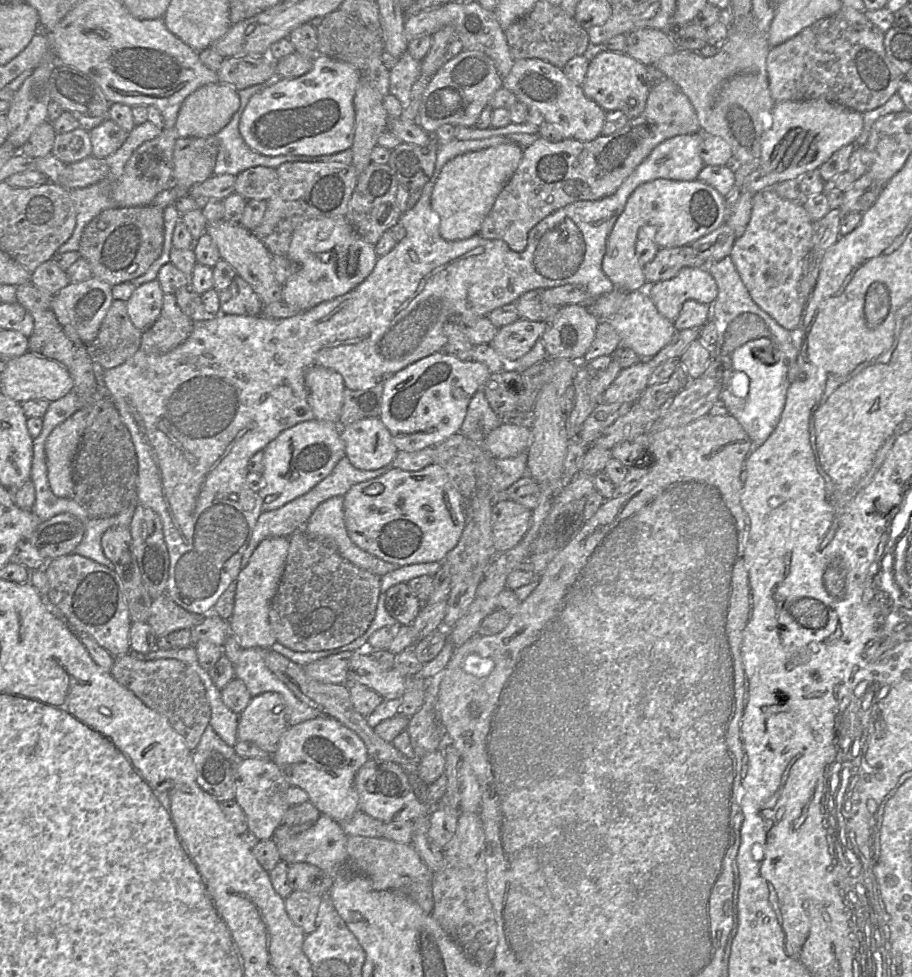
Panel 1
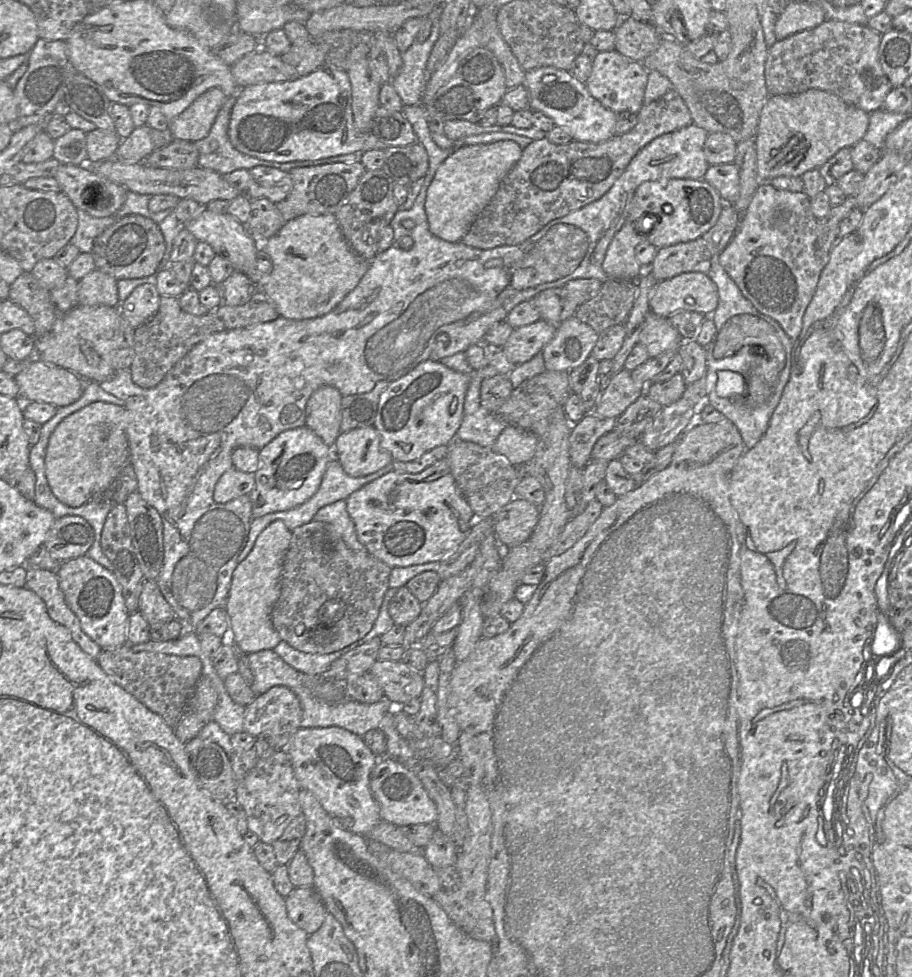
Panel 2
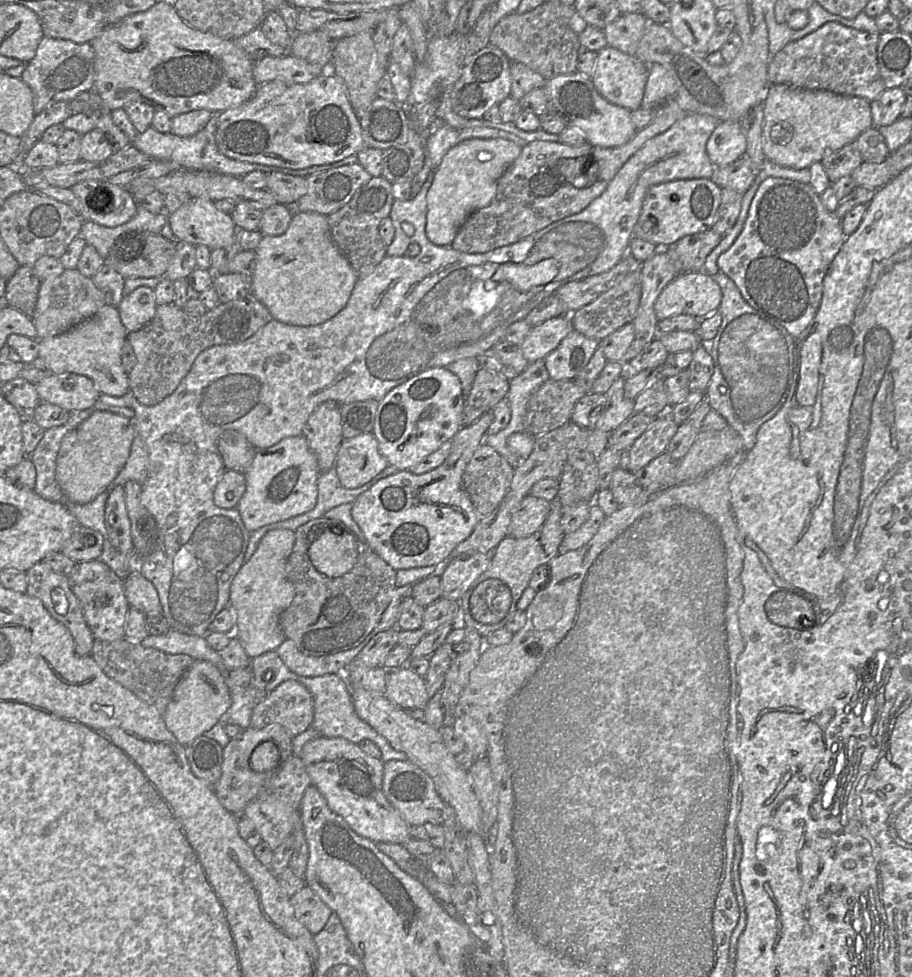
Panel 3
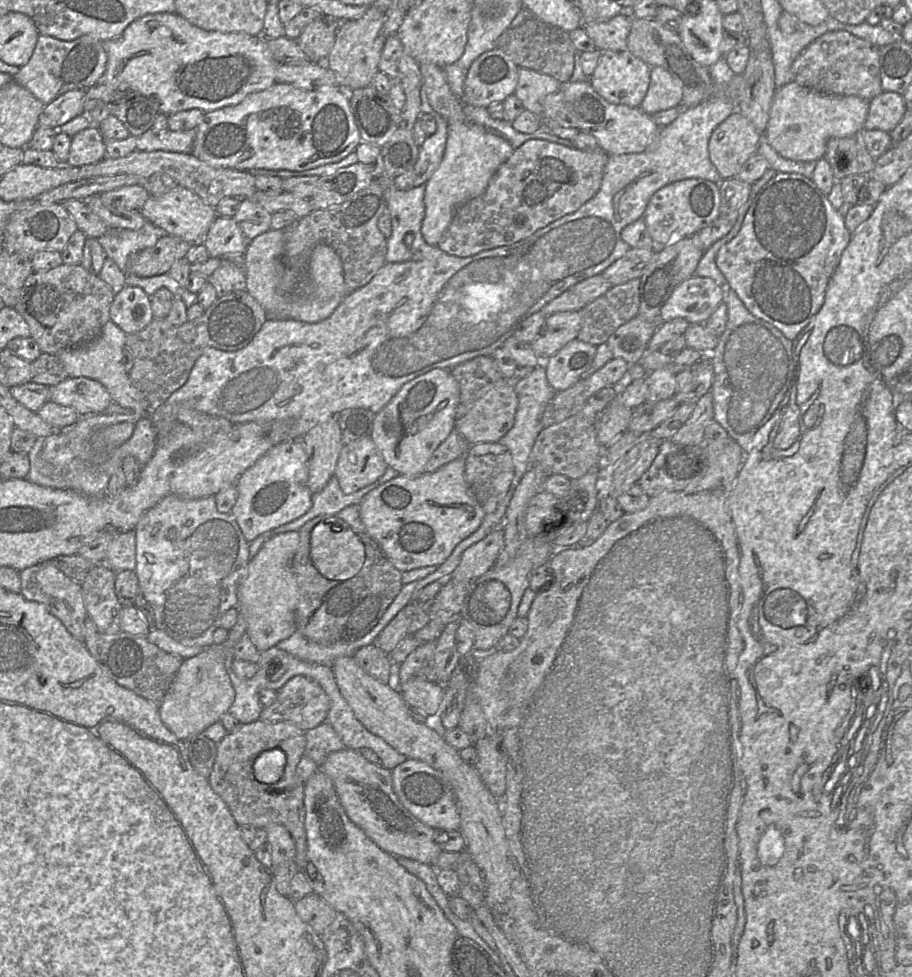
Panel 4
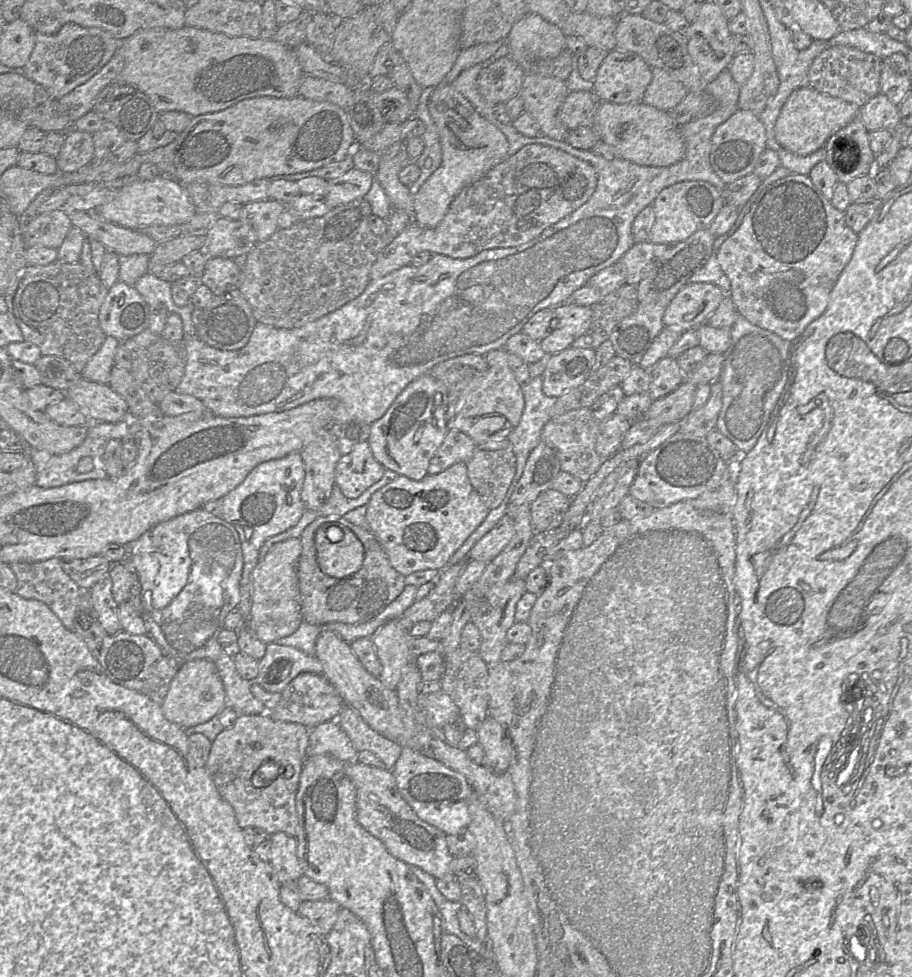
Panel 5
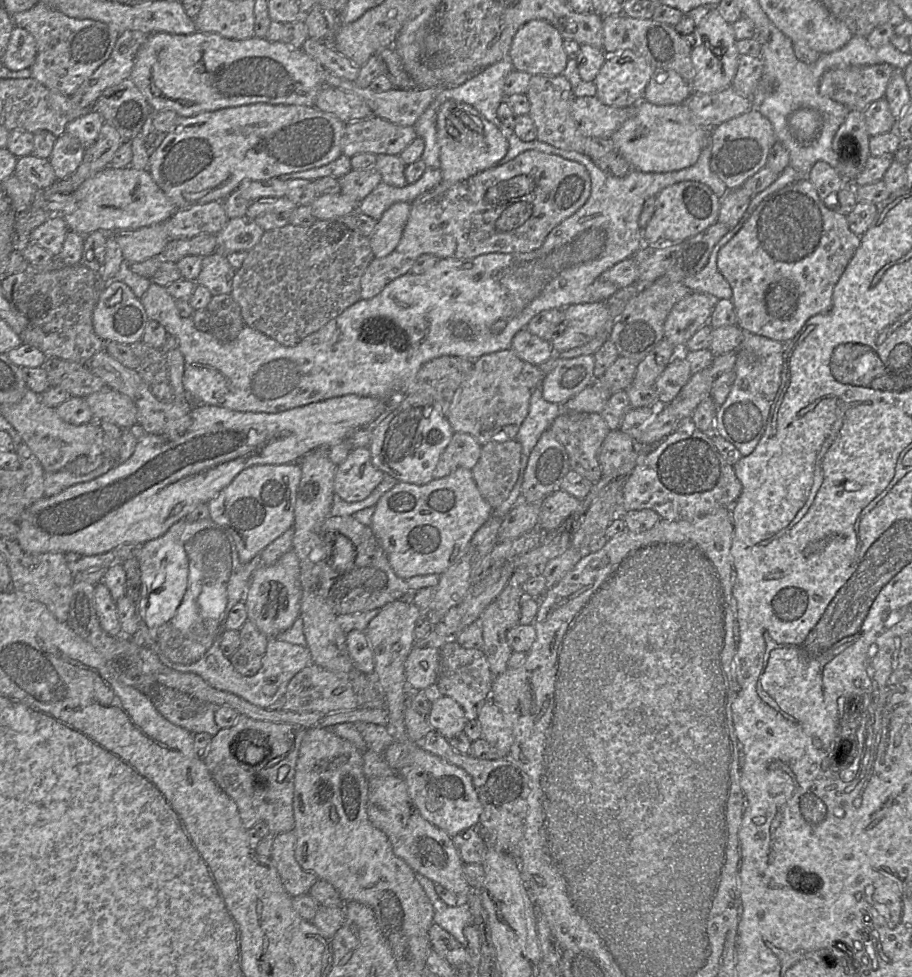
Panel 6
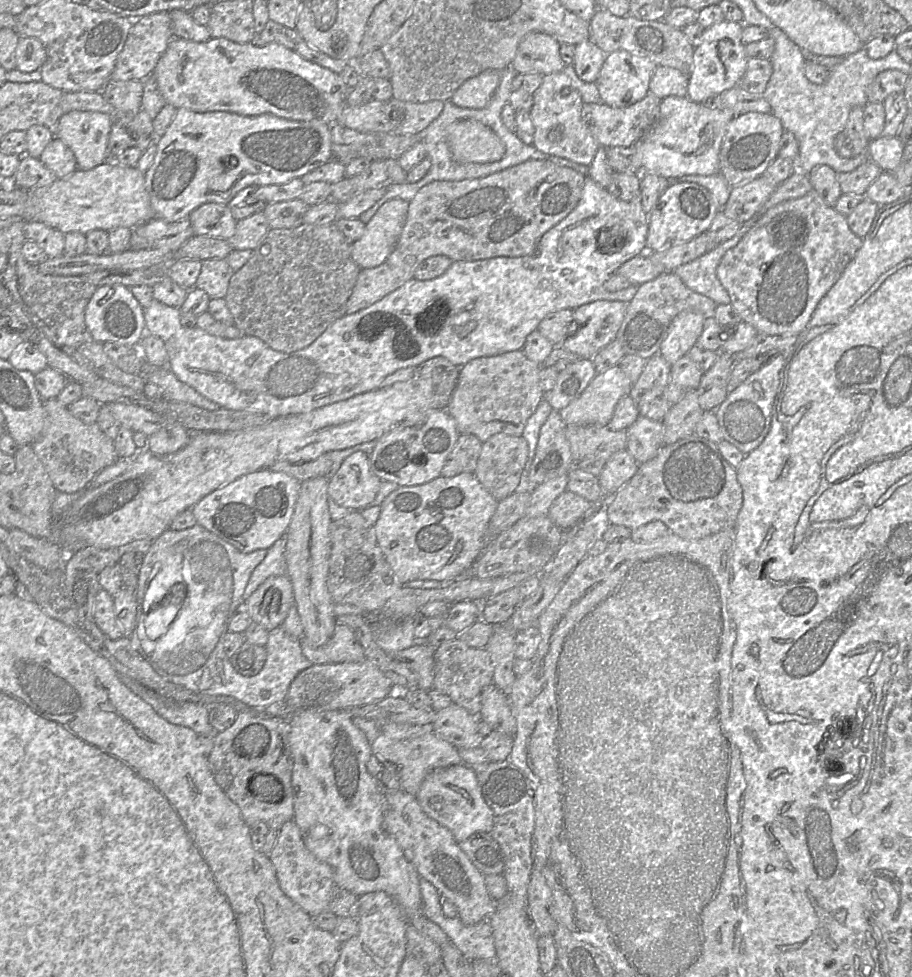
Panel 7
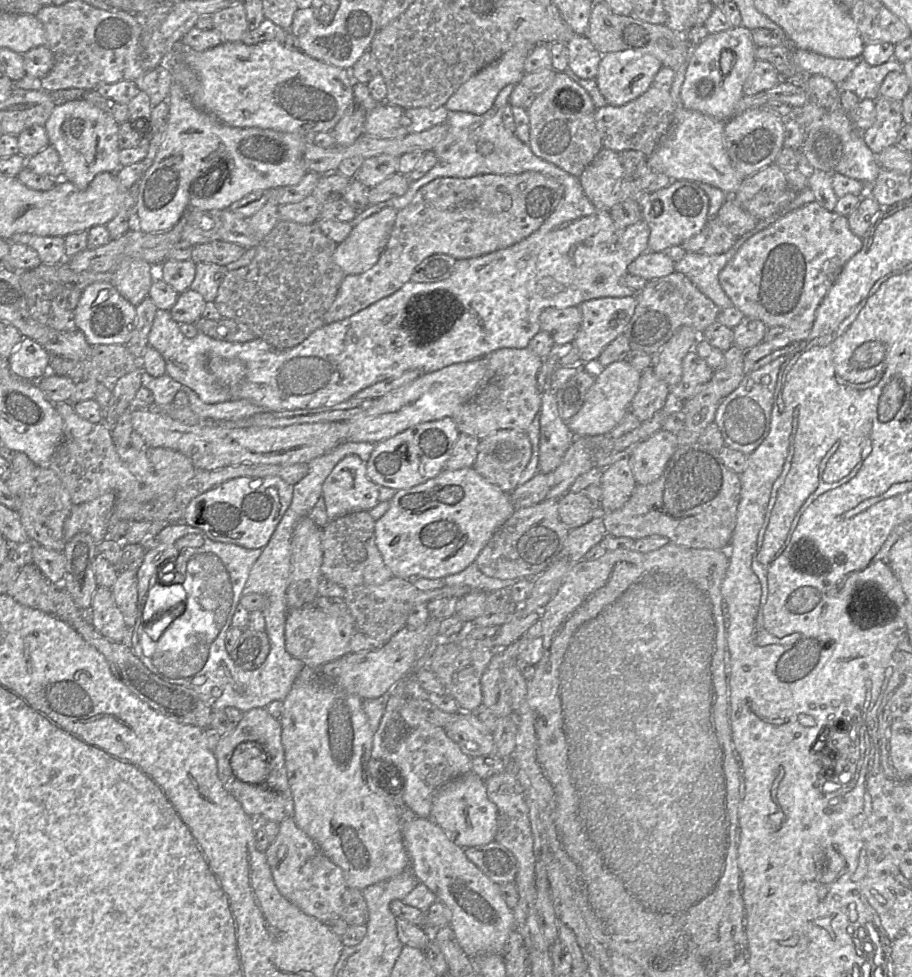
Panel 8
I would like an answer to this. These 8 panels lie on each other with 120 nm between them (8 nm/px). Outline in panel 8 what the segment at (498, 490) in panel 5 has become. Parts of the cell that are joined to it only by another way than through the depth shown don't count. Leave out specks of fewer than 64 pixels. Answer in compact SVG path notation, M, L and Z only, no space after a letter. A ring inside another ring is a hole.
M512 429L499 430L479 441L477 457L472 467L487 481L510 493L519 485L519 479L531 455L531 443L526 432Z

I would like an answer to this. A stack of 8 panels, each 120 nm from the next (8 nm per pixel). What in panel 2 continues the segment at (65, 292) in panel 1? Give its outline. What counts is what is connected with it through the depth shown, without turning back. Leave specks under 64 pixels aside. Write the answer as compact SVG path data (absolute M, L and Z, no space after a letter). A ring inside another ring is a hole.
M94 269L78 281L78 300L82 306L119 305L117 281L112 276Z

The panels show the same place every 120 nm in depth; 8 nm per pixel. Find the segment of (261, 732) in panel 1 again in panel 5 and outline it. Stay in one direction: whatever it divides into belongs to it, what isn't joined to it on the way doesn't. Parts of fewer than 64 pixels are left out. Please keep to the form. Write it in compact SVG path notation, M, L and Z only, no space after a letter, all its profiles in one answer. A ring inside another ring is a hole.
M303 672L282 691L278 705L268 714L275 720L301 724L308 729L337 719L345 703L324 675Z

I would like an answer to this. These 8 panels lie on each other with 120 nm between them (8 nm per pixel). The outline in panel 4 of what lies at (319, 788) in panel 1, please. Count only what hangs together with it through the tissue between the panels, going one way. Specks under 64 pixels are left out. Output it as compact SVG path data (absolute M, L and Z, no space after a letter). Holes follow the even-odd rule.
M344 748L330 753L319 766L333 782L339 801L349 819L376 845L393 856L402 856L435 866L442 852L431 828L401 803L393 789L392 772L382 765L369 762L358 750Z

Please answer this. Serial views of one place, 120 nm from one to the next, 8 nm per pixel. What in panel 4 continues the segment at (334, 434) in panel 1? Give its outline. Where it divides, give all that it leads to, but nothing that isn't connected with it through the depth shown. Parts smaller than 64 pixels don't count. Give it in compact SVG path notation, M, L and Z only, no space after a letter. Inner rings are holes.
M302 440L274 445L238 478L236 487L238 496L231 514L249 543L260 534L305 514L312 506L313 493L308 486L308 457Z

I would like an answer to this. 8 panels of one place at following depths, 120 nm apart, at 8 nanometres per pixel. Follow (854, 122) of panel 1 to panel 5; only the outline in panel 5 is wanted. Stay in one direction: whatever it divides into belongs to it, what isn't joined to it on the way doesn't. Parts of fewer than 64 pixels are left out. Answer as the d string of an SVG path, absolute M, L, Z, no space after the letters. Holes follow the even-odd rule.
M810 86L796 89L784 103L776 120L774 126L775 139L783 148L796 155L812 154L822 148L831 135L858 117L860 108L839 98L821 93Z

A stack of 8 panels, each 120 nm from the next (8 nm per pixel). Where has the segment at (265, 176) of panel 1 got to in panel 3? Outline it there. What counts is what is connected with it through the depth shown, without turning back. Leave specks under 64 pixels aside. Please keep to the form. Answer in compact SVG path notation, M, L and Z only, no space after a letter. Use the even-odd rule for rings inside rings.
M279 172L266 173L266 191L277 203L292 207L299 198L307 193L307 181L304 177L291 176Z

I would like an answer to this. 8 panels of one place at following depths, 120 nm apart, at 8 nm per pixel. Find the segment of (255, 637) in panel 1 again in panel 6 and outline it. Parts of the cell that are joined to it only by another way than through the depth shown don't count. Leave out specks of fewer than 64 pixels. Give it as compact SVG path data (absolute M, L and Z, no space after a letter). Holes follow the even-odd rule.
M290 549L275 563L260 565L254 572L245 592L247 617L268 638L292 626L300 617L301 584L300 566L296 553Z

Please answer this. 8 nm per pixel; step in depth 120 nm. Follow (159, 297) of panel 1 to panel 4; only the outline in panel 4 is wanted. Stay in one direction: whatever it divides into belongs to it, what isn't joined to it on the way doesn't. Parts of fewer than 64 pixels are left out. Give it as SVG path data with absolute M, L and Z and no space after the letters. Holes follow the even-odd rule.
M124 286L115 293L110 320L127 335L145 328L153 320L151 298L138 286Z

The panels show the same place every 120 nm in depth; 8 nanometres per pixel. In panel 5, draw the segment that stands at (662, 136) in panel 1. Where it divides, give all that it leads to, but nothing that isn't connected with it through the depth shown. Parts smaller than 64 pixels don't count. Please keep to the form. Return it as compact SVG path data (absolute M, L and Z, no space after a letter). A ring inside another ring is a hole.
M526 145L513 156L494 166L485 176L461 190L438 226L426 229L416 222L410 223L379 254L371 268L370 280L380 279L411 264L413 258L424 251L455 259L466 259L484 250L526 244L585 204L596 187L597 173L588 162L550 146Z

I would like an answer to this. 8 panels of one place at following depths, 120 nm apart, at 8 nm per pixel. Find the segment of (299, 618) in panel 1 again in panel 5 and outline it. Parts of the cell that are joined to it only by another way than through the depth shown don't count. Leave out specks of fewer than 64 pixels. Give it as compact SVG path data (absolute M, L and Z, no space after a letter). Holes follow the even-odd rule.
M320 516L310 522L300 535L301 553L297 563L298 589L303 620L313 625L343 622L361 624L374 619L406 586L405 576L390 563L386 552L369 528L359 527L342 516ZM325 523L339 523L349 528L364 546L361 568L344 578L331 577L320 569L316 557L315 534Z

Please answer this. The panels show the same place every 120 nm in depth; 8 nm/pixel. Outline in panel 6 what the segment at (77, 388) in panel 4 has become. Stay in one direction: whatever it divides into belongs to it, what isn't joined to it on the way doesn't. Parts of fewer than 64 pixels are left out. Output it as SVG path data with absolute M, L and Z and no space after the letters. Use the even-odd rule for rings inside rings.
M105 387L98 392L85 397L96 421L108 421L122 429L129 429L137 423L137 409L133 401Z

